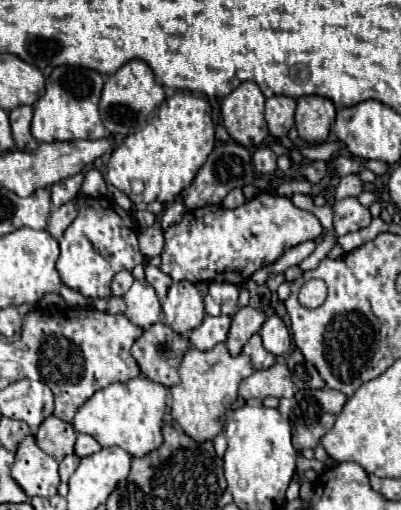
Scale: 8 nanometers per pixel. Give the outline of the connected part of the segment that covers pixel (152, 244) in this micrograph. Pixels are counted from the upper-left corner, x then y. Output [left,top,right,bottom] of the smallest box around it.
[138,223,164,257]

